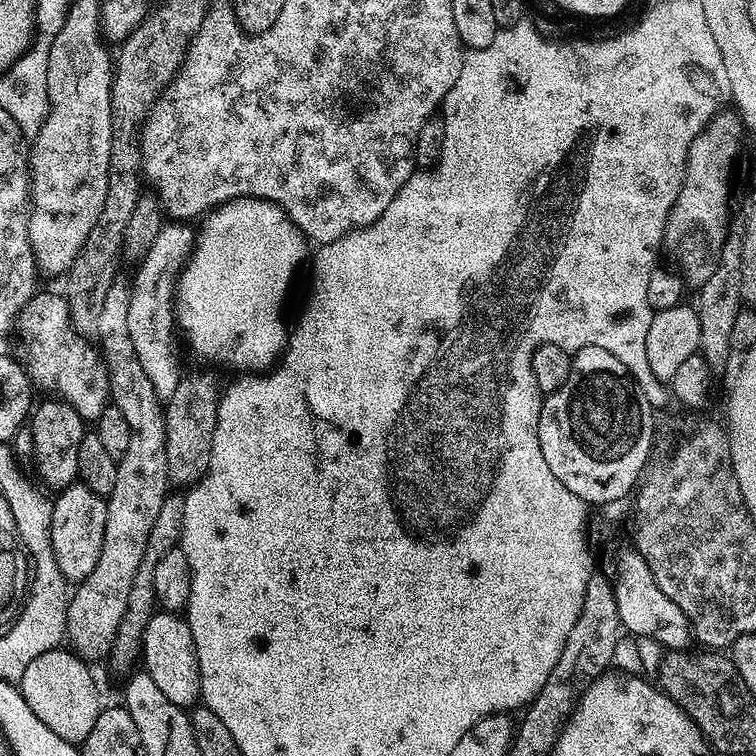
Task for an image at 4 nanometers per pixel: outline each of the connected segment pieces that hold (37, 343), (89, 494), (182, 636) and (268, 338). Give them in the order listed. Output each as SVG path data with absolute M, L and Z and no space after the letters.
M37 291L21 306L14 317L14 332L20 335L20 344L24 347L23 359L26 371L37 389L45 388L45 393L55 394L65 402L76 402L79 396L97 396L107 401L110 385L107 371L100 370L96 384L92 384L92 372L88 369L89 341L77 334L68 313L68 304L59 291Z
M79 482L63 489L57 496L60 497L57 498L56 505L53 508L51 505L50 508L52 558L65 580L79 582L88 577L90 570L94 570L94 566L98 566L98 558L102 554L106 534L108 501Z
M160 610L152 616L144 635L142 664L148 667L145 668L146 674L156 683L158 690L170 698L172 704L192 706L201 699L200 657L196 655L194 634L183 615Z
M251 194L225 200L213 207L203 220L200 236L198 232L174 289L175 323L202 359L217 360L232 368L245 368L248 374L263 373L271 369L285 351L290 328L284 325L284 303L288 300L296 271L308 256L309 237L293 224L291 216L276 201Z

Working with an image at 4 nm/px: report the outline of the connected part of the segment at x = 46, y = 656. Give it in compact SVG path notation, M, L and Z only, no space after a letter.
M52 649L34 658L20 681L21 692L35 716L46 722L59 737L75 744L83 743L89 736L102 711L98 688L89 668L73 651Z

